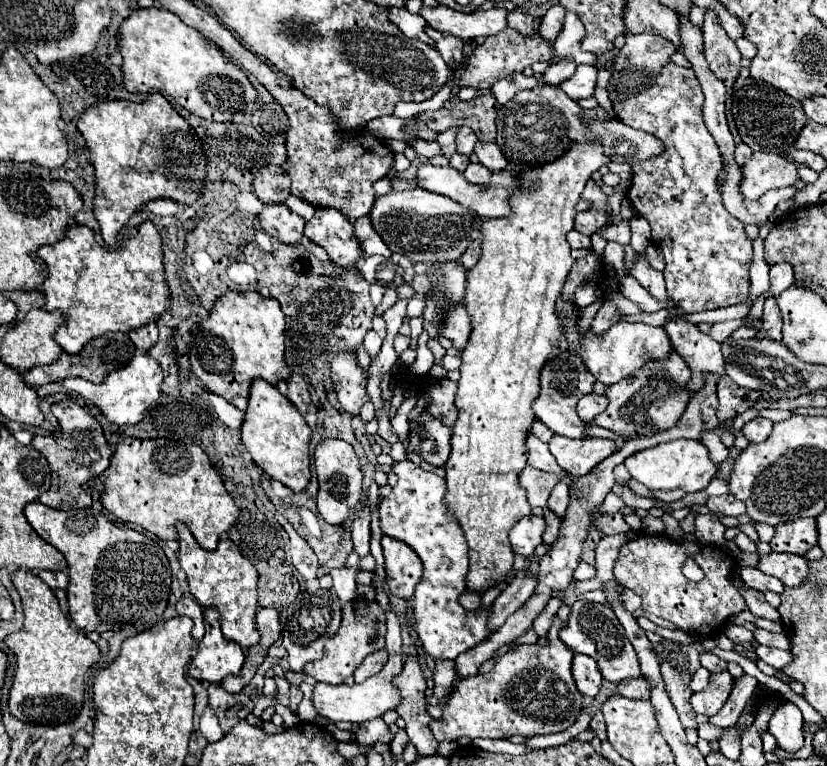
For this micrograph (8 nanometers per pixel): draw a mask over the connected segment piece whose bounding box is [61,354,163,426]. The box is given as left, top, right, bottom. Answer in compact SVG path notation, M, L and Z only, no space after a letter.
M143 354L143 356L133 356L131 362L125 364L123 368L109 372L101 384L87 382L83 378L65 378L61 384L67 390L79 394L81 398L93 402L109 422L123 426L123 424L137 424L143 418L145 410L157 404L157 398L161 396L161 382L163 382L161 366L149 354Z

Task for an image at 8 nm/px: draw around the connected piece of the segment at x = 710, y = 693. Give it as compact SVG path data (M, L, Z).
M725 670L725 672L717 672L711 674L709 686L697 694L691 696L691 706L697 714L705 714L705 716L713 716L721 710L721 706L725 704L725 700L729 698L729 692L733 688L733 676Z

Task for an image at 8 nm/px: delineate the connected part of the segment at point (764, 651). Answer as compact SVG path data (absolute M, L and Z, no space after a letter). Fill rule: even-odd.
M757 646L755 654L757 654L759 660L775 666L777 670L783 670L783 666L787 666L787 662L791 662L791 652L779 650L779 648L771 648L771 646Z

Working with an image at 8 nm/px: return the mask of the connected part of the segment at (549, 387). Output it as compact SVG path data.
M559 348L559 354L543 364L541 370L541 392L533 400L533 412L535 416L551 428L555 434L567 436L567 438L583 438L585 424L579 422L579 416L575 414L575 406L581 396L593 392L595 376L583 366L581 358L577 352L569 348Z

